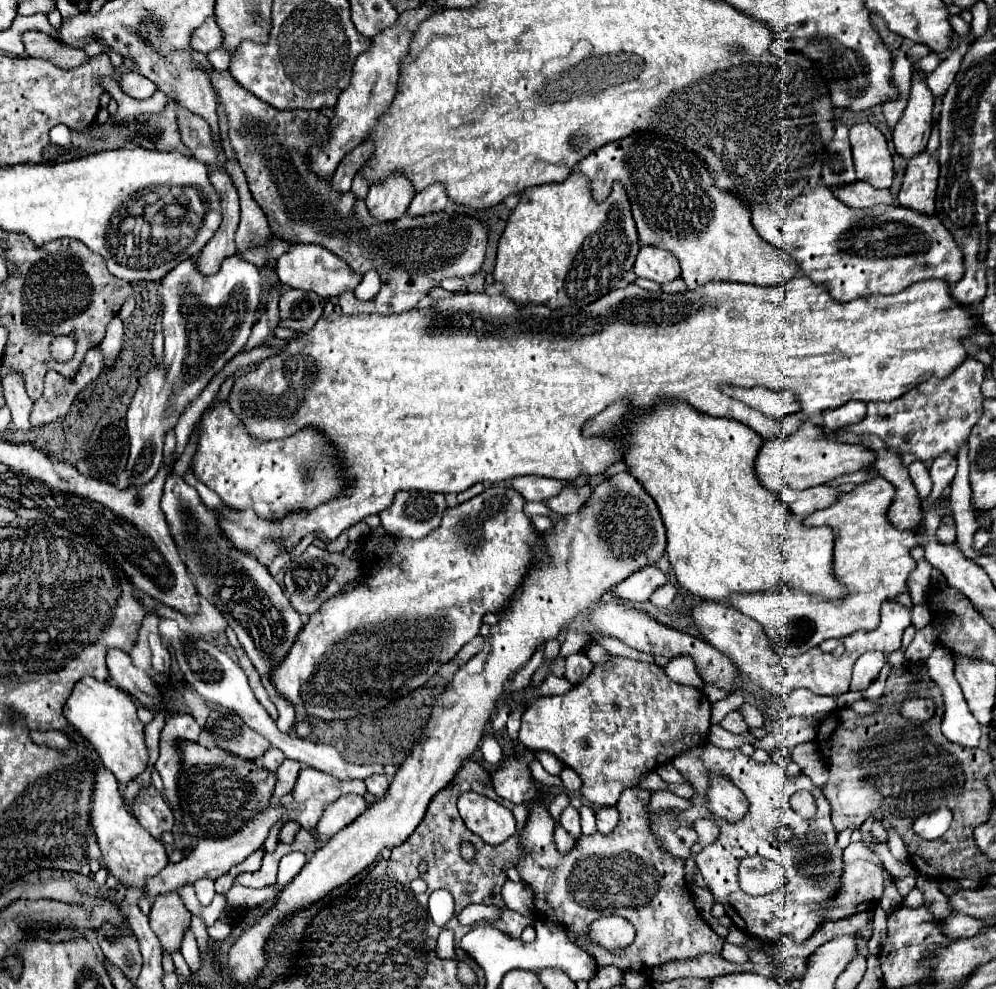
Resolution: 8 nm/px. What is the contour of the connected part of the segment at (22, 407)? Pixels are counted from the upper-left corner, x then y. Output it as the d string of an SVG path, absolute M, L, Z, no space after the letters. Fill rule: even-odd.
M10 372L2 380L2 390L4 390L6 406L12 410L12 430L30 429L32 426L29 418L34 402L26 393L22 375L18 372Z

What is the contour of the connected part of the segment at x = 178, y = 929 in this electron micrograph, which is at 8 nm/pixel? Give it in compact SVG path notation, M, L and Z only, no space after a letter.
M176 892L160 894L154 898L152 910L148 914L150 928L160 938L162 946L172 954L180 948L186 926L190 924L190 912Z

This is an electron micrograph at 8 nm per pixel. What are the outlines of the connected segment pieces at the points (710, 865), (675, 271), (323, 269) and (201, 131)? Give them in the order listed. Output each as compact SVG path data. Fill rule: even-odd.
M698 744L696 748L690 748L676 756L672 760L674 768L678 768L684 778L696 788L696 796L692 798L690 810L660 810L652 818L652 830L658 836L658 842L670 850L676 858L694 858L698 864L706 888L714 894L714 898L724 906L726 916L732 918L738 930L742 930L748 936L754 936L762 942L776 942L780 936L788 934L794 938L796 944L804 944L818 928L826 922L826 918L818 916L816 908L830 906L830 900L836 898L840 878L842 878L842 848L836 844L836 830L832 826L830 818L830 804L824 798L822 790L816 786L808 786L808 790L816 798L816 806L820 808L812 818L800 818L790 808L790 798L796 792L794 780L784 774L782 768L778 768L774 762L760 764L752 760L750 756L744 756L740 750L722 750L714 744ZM708 774L722 776L730 780L734 786L738 786L746 800L748 800L748 812L746 818L738 822L716 822L720 826L720 838L706 846L700 854L690 852L690 848L696 844L698 834L694 832L694 822L698 818L708 818L706 808L706 792L708 792ZM680 822L680 824L676 824ZM788 826L792 828L792 840L788 844L780 842L778 828ZM758 854L770 860L776 860L780 866L784 866L786 872L786 884L776 890L774 894L766 896L748 896L738 886L738 864L742 858ZM826 870L826 874L822 874ZM762 916L762 918L760 918Z
M642 246L634 262L634 274L638 278L666 284L680 276L680 264L678 258L668 250L656 246Z
M316 244L290 246L290 250L278 258L276 268L282 284L290 288L300 288L300 290L312 290L326 300L332 296L340 296L342 292L354 292L354 288L362 282L362 276L352 272L352 268L342 258L332 254L324 246L316 246Z
M180 108L178 110L178 126L180 126L182 142L194 152L194 156L204 164L214 162L216 146L214 146L210 128L206 126L206 120L198 118L196 114L192 114L186 108Z

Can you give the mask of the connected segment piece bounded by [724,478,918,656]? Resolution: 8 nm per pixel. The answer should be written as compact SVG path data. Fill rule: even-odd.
M872 478L852 492L842 494L832 506L816 510L802 520L804 526L828 526L834 532L834 576L844 586L844 594L838 600L824 596L810 596L800 590L780 586L778 592L734 594L724 602L744 616L756 620L776 654L800 656L814 646L820 646L828 638L846 638L856 630L874 630L880 622L880 604L894 600L906 590L906 578L914 570L916 562L910 556L910 548L916 546L918 536L908 530L890 526L886 510L894 496L894 486L884 478Z

